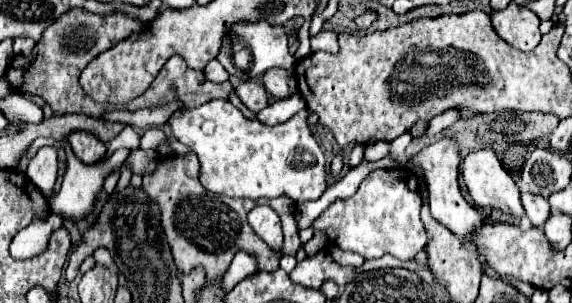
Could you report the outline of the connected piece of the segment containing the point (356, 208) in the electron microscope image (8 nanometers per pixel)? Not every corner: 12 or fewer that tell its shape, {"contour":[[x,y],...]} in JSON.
{"contour":[[370,172],[312,224],[362,258],[426,246],[418,178]]}

